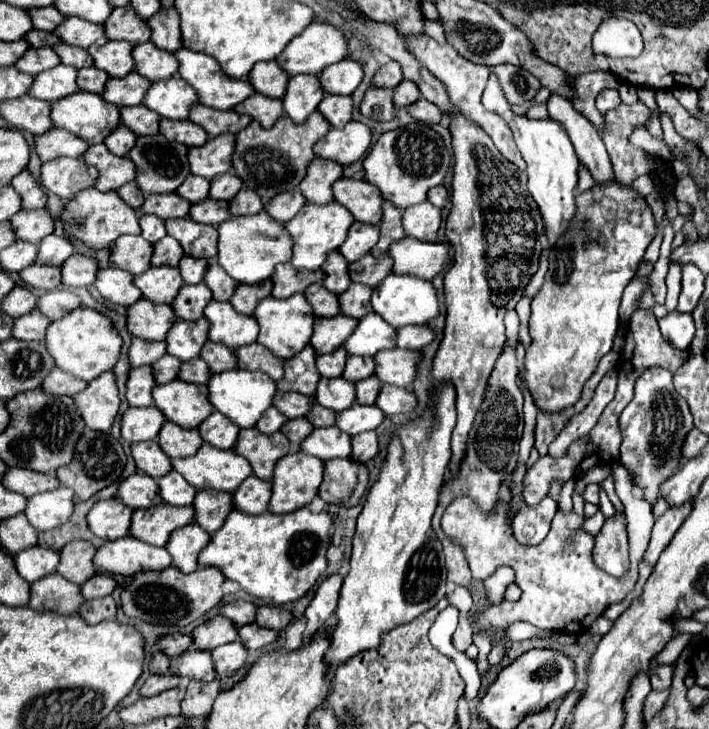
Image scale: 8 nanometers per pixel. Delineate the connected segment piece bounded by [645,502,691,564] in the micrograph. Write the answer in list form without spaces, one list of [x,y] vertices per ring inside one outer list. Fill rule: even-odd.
[[[685,502],[683,506],[671,506],[663,516],[659,516],[655,520],[655,526],[651,532],[651,542],[645,552],[645,560],[649,564],[657,562],[657,558],[669,546],[669,542],[673,540],[673,534],[679,530],[679,526],[683,524],[683,520],[689,514],[691,514],[691,502]]]

